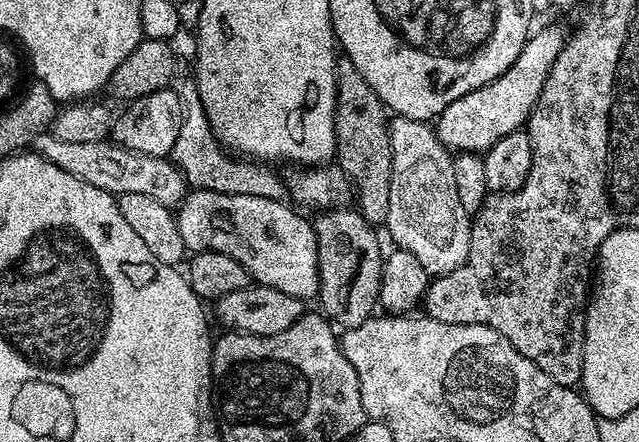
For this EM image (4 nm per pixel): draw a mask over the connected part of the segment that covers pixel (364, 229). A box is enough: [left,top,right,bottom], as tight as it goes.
[312,208,383,328]

